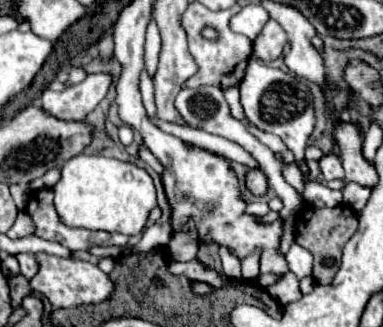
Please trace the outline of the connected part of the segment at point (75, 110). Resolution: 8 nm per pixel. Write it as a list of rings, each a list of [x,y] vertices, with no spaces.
[[[88,75],[82,83],[66,87],[60,93],[46,89],[40,97],[40,107],[62,121],[84,121],[86,115],[104,99],[108,85],[108,75]]]

